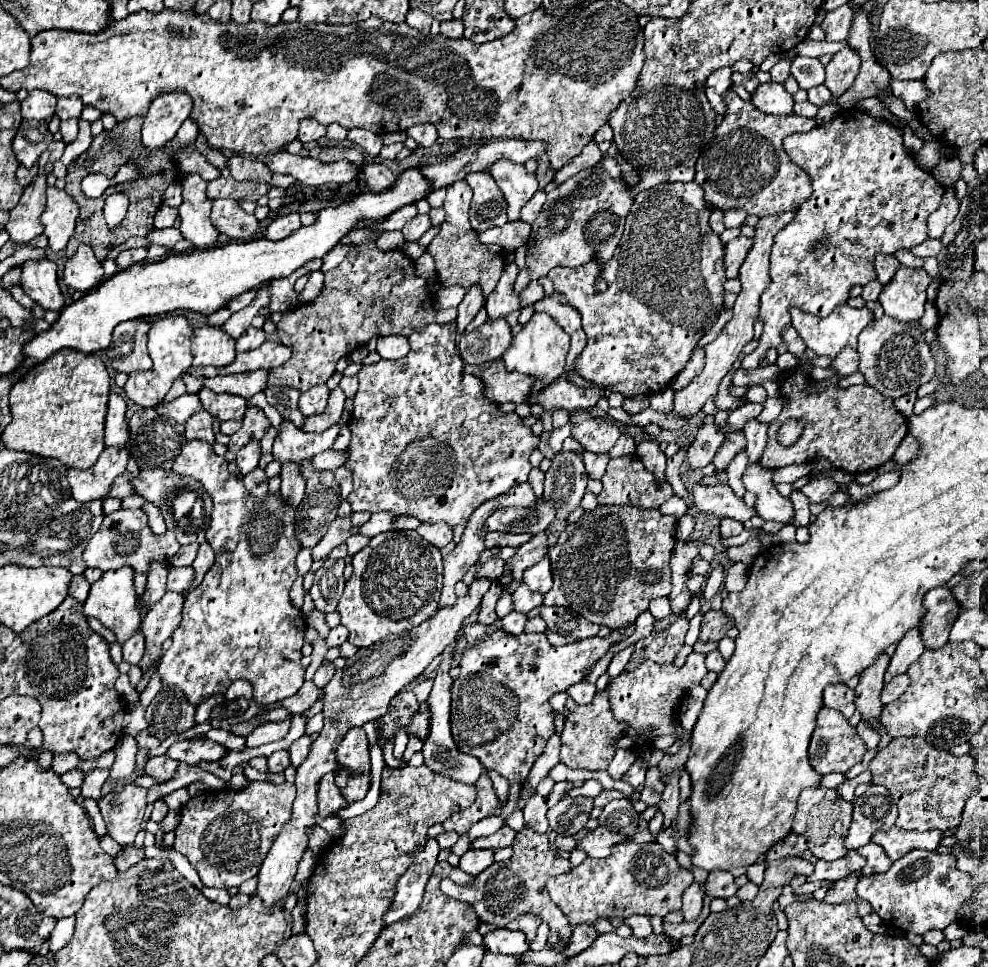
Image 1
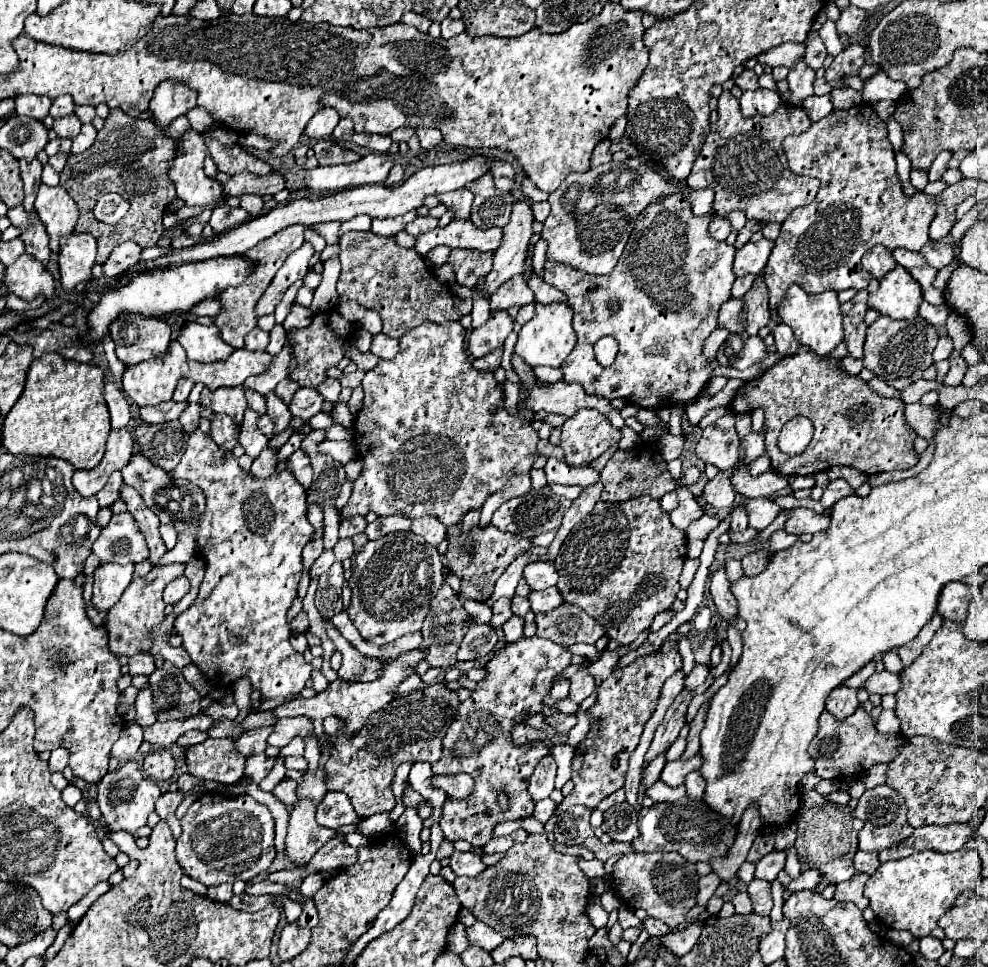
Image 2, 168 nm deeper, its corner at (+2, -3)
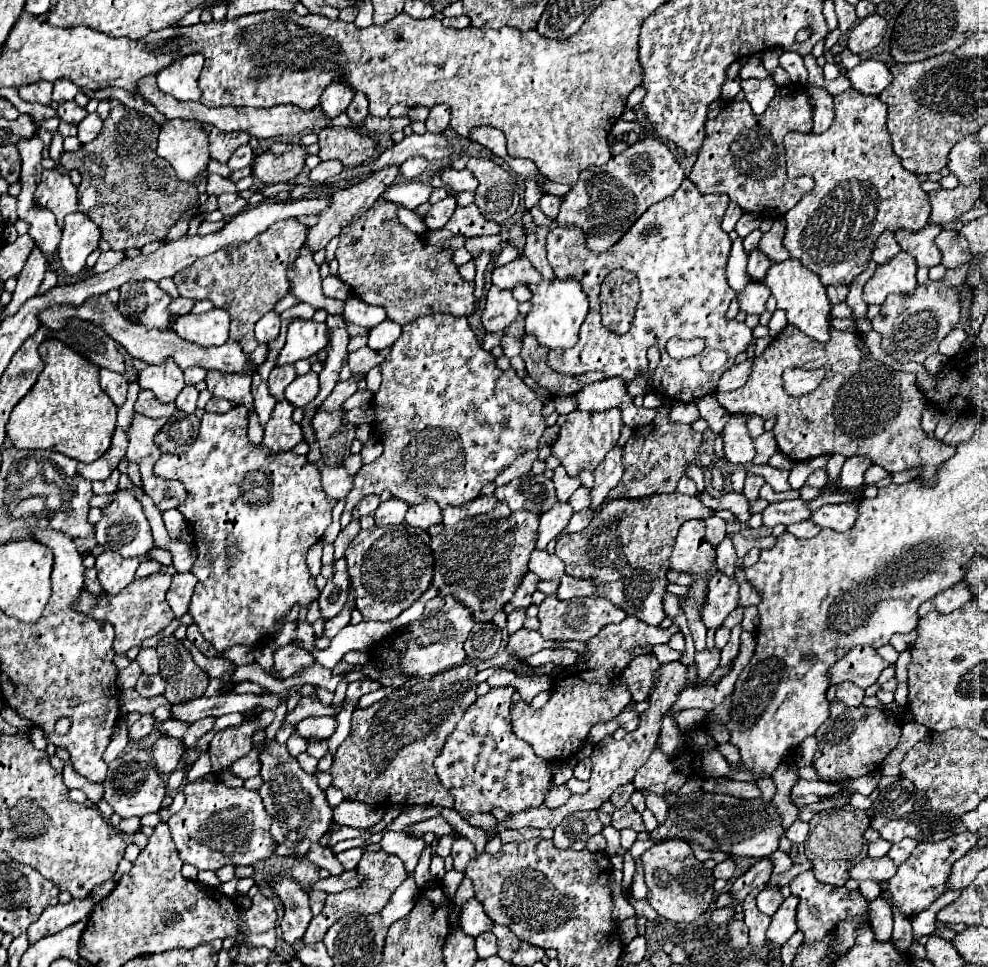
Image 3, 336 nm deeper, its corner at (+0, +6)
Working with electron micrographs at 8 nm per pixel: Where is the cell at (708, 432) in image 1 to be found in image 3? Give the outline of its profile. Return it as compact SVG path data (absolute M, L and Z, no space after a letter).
M730 415L720 435L724 439L724 457L730 463L752 461L754 445L752 445L752 437L746 429L746 417L744 415Z

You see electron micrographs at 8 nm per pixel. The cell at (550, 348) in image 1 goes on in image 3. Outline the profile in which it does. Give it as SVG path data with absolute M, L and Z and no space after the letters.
M554 279L554 281L540 281L532 291L532 311L526 315L526 335L534 335L538 345L548 349L568 349L578 339L580 323L588 313L588 297L584 295L580 283L574 279Z

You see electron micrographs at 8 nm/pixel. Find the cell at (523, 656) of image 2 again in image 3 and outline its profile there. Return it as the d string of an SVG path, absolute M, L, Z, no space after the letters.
M492 687L486 695L478 697L448 735L442 753L434 759L436 775L454 797L454 809L460 815L490 813L494 807L516 815L544 803L552 773L544 759L540 759L528 743L518 739L510 727L514 693L514 687Z

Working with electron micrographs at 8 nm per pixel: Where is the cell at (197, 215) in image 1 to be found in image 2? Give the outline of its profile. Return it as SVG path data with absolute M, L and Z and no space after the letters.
M192 128L176 140L176 148L174 148L174 162L170 166L170 180L174 182L176 194L180 200L186 202L186 206L214 206L220 198L222 186L220 182L206 178L204 174L204 158L206 158L206 146L204 146L204 138L200 132L194 132Z

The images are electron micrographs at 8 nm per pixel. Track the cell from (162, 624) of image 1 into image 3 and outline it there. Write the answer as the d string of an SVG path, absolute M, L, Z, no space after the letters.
M146 713L146 715L142 715L132 727L130 727L130 731L128 731L128 735L130 735L130 739L142 739L142 737L146 737L146 735L150 735L152 731L154 731L154 723L156 723L156 719L154 719L154 715L150 715L150 713Z

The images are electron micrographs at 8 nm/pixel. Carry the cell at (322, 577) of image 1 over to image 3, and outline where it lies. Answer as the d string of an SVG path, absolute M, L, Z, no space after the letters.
M338 559L334 561L334 573L328 577L326 587L318 597L320 613L324 619L332 619L342 611L348 597L348 585L350 585L350 577L346 571L346 559Z

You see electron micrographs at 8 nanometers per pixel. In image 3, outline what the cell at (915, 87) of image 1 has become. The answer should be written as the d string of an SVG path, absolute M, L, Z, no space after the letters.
M864 59L860 65L848 71L846 77L850 79L852 87L864 95L880 95L892 83L888 65L874 59Z

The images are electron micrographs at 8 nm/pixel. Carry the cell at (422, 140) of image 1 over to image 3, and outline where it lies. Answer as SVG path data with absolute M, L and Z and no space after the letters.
M440 105L440 107L432 107L430 109L430 115L426 119L426 129L430 133L442 133L450 123L450 111L448 107Z

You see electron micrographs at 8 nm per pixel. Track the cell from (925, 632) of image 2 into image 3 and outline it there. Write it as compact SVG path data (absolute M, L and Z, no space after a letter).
M956 583L948 591L942 591L938 597L932 599L932 609L938 613L950 613L950 611L962 607L968 599L970 599L968 587L964 587L964 583Z

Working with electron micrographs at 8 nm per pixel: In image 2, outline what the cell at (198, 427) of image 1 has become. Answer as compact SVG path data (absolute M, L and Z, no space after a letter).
M188 404L180 416L180 424L186 428L186 432L194 432L198 428L198 422L200 422L200 404Z

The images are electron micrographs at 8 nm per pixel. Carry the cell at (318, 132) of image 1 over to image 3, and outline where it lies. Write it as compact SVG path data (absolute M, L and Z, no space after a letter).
M332 83L332 85L328 85L328 89L324 89L320 107L322 107L324 115L328 115L328 119L334 119L348 109L352 97L354 97L354 91L348 89L344 83Z

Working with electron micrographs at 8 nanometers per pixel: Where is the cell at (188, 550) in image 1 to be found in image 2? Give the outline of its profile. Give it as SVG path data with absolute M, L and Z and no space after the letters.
M168 564L160 568L152 568L146 576L136 576L118 604L108 610L108 616L104 620L104 628L108 630L108 648L112 654L120 656L134 656L138 652L148 652L152 648L152 630L162 624L164 620L164 600L162 600L162 590L174 580L184 574L184 564Z

